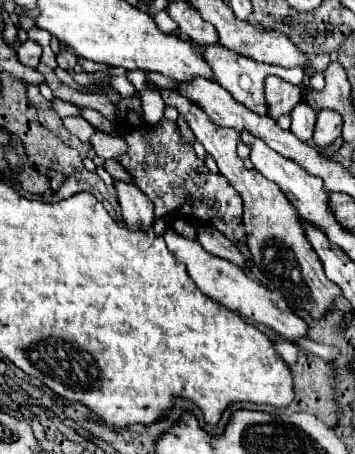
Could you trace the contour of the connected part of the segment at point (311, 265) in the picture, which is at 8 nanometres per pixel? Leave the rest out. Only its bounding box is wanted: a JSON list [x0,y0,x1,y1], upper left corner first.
[159,89,339,321]

